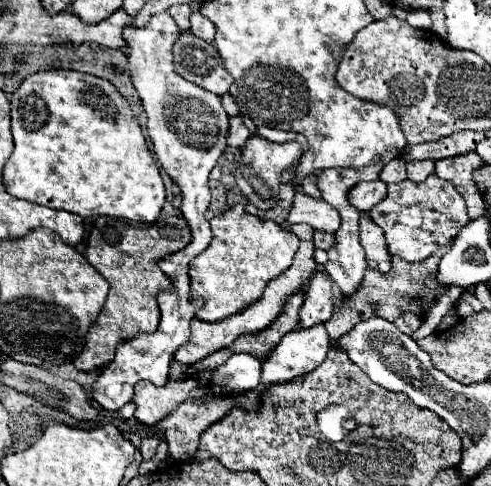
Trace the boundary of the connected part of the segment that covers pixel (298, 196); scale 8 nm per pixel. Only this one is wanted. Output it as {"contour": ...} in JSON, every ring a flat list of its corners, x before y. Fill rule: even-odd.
{"contour":[[297,188,287,222,291,224,303,222,325,232,337,232,341,218,339,218,339,212,333,206,329,206,325,200,315,200,307,196,301,188]]}

